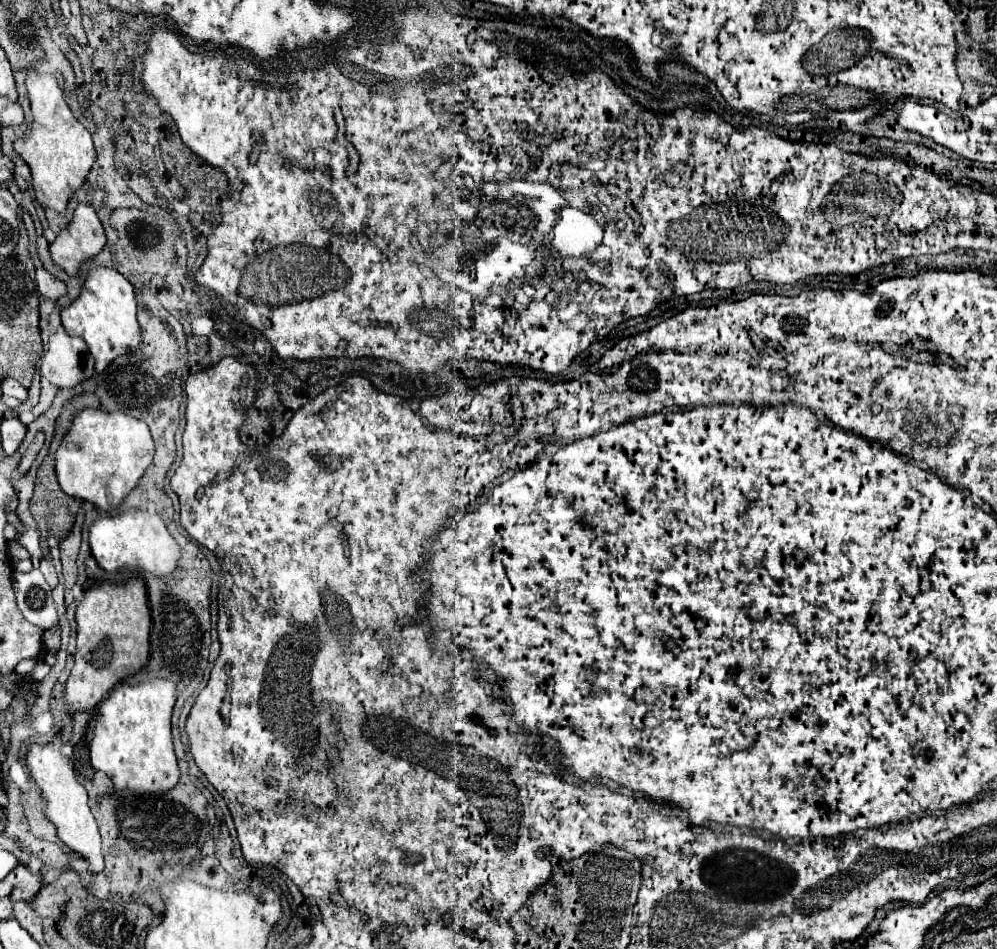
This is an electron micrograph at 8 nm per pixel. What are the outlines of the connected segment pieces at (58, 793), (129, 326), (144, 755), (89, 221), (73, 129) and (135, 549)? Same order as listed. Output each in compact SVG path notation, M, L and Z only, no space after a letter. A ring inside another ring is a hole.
M54 739L48 745L34 743L28 749L26 765L30 769L30 775L32 775L38 791L40 791L40 795L48 801L44 813L56 825L60 841L66 843L72 851L80 853L84 859L88 859L92 873L100 873L104 869L104 857L102 857L102 847L100 847L98 825L96 825L96 821L94 821L94 817L90 813L86 789L76 781L76 775L72 771L72 765L60 753L60 747L62 747L60 739Z
M92 267L80 297L70 307L62 309L62 325L70 335L78 335L88 343L88 349L96 359L96 371L102 373L118 355L132 353L142 345L136 309L134 287L122 273L116 269Z
M150 679L138 685L116 685L98 705L94 737L90 743L92 767L106 773L118 789L130 789L136 793L170 791L180 777L170 735L174 703L176 689L172 681Z
M86 203L76 207L72 223L50 243L52 261L68 275L76 277L82 263L98 255L106 245L106 235L94 209Z
M32 75L26 79L28 97L32 105L32 131L28 139L18 139L14 151L28 163L32 171L32 185L40 205L64 215L66 205L76 189L80 189L90 173L96 151L90 131L72 115L64 101L64 93L52 75Z
M130 509L96 519L90 527L90 547L98 565L108 573L116 573L122 567L132 567L148 571L154 577L168 577L180 559L180 547L168 533L160 515L142 509Z

